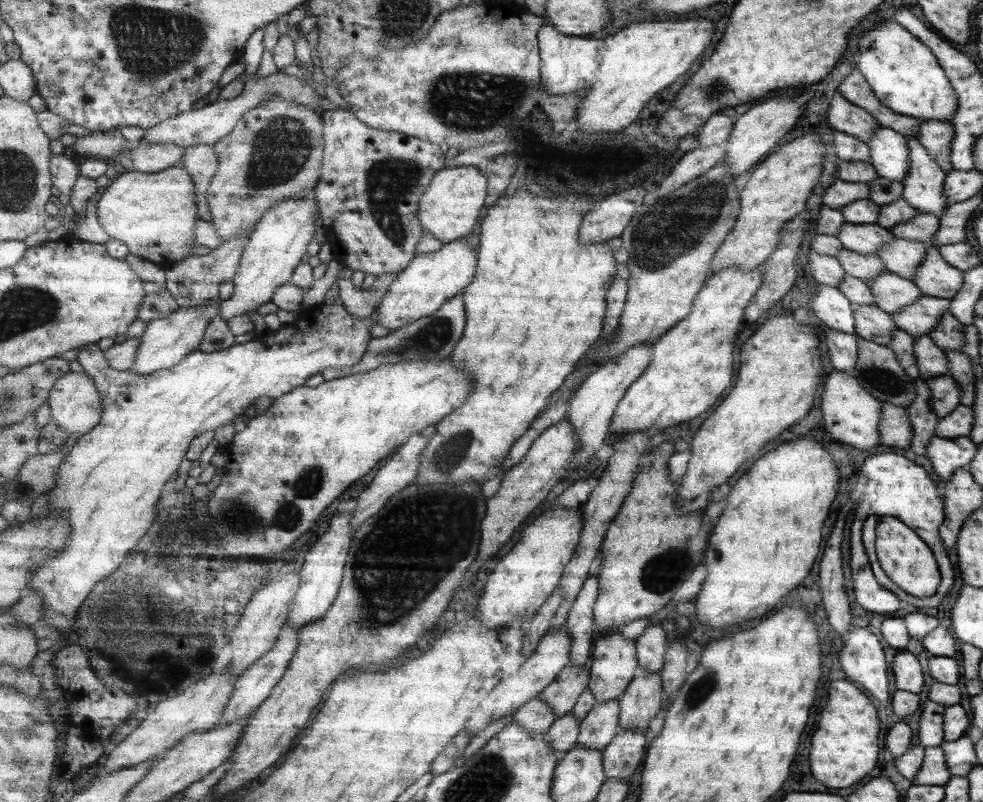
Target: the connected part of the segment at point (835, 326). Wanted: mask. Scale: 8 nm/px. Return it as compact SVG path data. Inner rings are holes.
M817 283L817 288L808 300L808 308L829 329L855 334L856 321L852 303L838 288Z

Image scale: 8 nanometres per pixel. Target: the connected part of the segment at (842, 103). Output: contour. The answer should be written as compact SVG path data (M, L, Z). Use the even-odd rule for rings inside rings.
M839 93L831 99L825 117L837 132L858 138L864 143L869 142L872 134L880 127L867 112L847 102Z

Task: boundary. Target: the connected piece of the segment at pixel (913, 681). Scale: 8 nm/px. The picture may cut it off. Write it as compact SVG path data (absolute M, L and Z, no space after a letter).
M898 650L893 657L894 688L915 694L923 688L923 674L915 656L907 650Z

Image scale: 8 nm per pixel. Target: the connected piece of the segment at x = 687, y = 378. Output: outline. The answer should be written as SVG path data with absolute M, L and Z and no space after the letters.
M763 264L741 271L729 267L708 276L692 302L692 312L652 344L652 361L628 388L608 426L608 441L631 433L673 426L705 412L733 380L733 342L743 308L760 288Z

